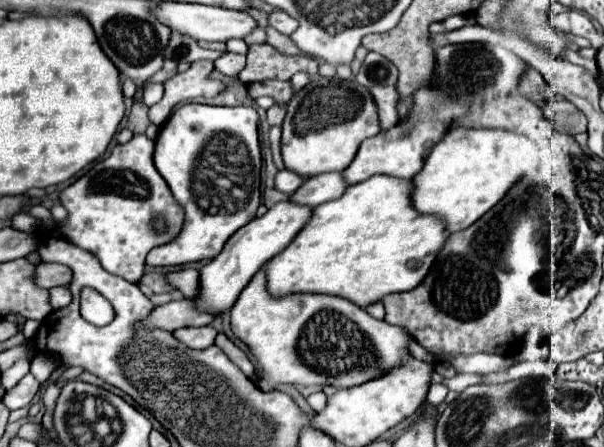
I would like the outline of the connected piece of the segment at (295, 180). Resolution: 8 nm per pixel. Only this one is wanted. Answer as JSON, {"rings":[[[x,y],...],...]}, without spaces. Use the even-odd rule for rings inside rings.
{"rings":[[[283,169],[283,171],[279,171],[277,177],[275,177],[275,187],[277,187],[279,191],[287,193],[287,195],[293,195],[293,193],[303,185],[303,181],[305,181],[303,175],[299,175],[299,173],[295,173],[295,171],[289,171],[289,169]]]}

